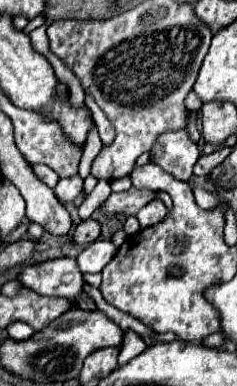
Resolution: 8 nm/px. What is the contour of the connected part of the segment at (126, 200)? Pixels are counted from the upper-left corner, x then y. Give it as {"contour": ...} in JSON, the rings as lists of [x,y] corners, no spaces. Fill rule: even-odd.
{"contour":[[[132,187],[130,191],[124,191],[124,193],[110,193],[110,197],[100,205],[100,211],[104,215],[116,215],[116,213],[134,215],[138,213],[140,207],[144,207],[152,199],[154,199],[154,191],[148,191],[148,189],[140,191]]]}

